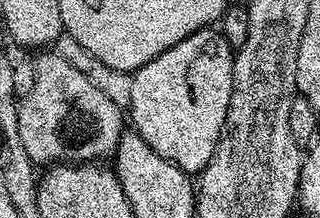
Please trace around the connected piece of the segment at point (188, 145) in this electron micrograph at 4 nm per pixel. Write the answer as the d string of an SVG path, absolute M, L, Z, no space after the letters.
M204 29L194 31L189 37L185 37L177 45L173 45L169 49L165 49L165 53L161 53L157 57L153 57L153 61L149 61L144 67L138 67L130 76L131 79L131 111L129 107L129 123L138 135L145 137L145 141L149 141L149 149L153 149L157 153L161 153L161 157L165 157L165 161L169 161L173 165L177 165L182 171L188 173L201 173L209 165L209 161L213 157L213 153L219 144L219 138L223 132L225 125L225 117L229 113L229 97L233 93L233 65L235 64L235 56L233 48L227 43L225 37L219 29Z

